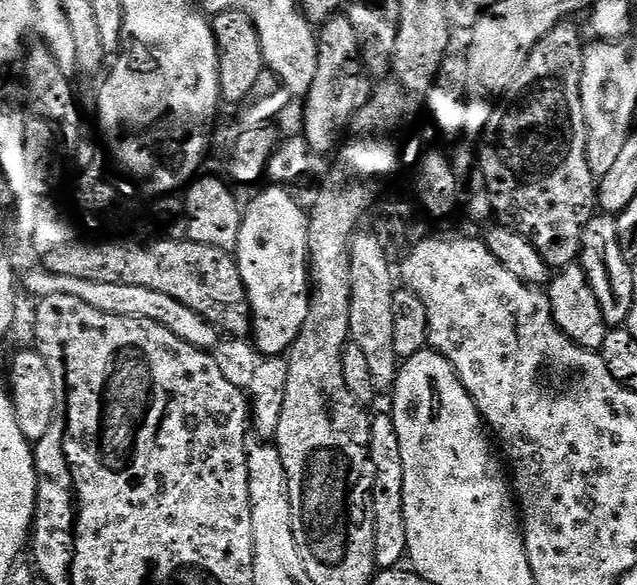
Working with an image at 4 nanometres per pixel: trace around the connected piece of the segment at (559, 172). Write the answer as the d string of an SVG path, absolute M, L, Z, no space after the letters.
M566 18L560 24L556 24L554 28L545 35L538 44L533 47L533 53L527 58L527 62L523 66L523 70L519 70L519 74L515 78L515 82L511 82L511 86L500 97L499 103L494 107L491 114L491 122L485 127L483 135L480 137L479 143L479 163L483 170L483 178L487 178L487 190L489 197L493 203L493 211L498 217L502 216L504 223L508 227L513 228L521 236L525 236L531 242L531 246L535 246L535 250L539 250L539 254L544 258L550 269L560 270L568 264L574 263L581 255L581 243L583 242L583 230L587 226L587 222L591 222L591 218L598 211L597 203L597 185L591 166L588 165L587 148L588 148L588 122L584 118L583 110L583 94L581 93L581 75L584 68L584 56L587 47L586 41L581 41L581 32L573 25L572 19Z

